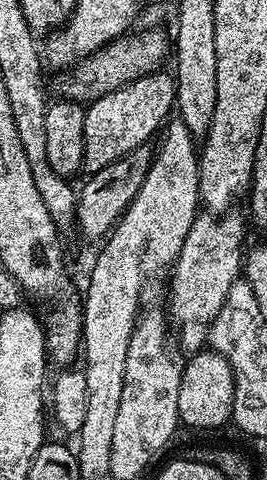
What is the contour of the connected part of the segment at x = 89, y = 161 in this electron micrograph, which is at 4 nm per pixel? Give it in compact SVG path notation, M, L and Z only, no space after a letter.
M154 71L88 102L83 119L84 172L89 175L97 173L135 151L135 147L152 142L174 112L176 100L176 81L168 72Z

